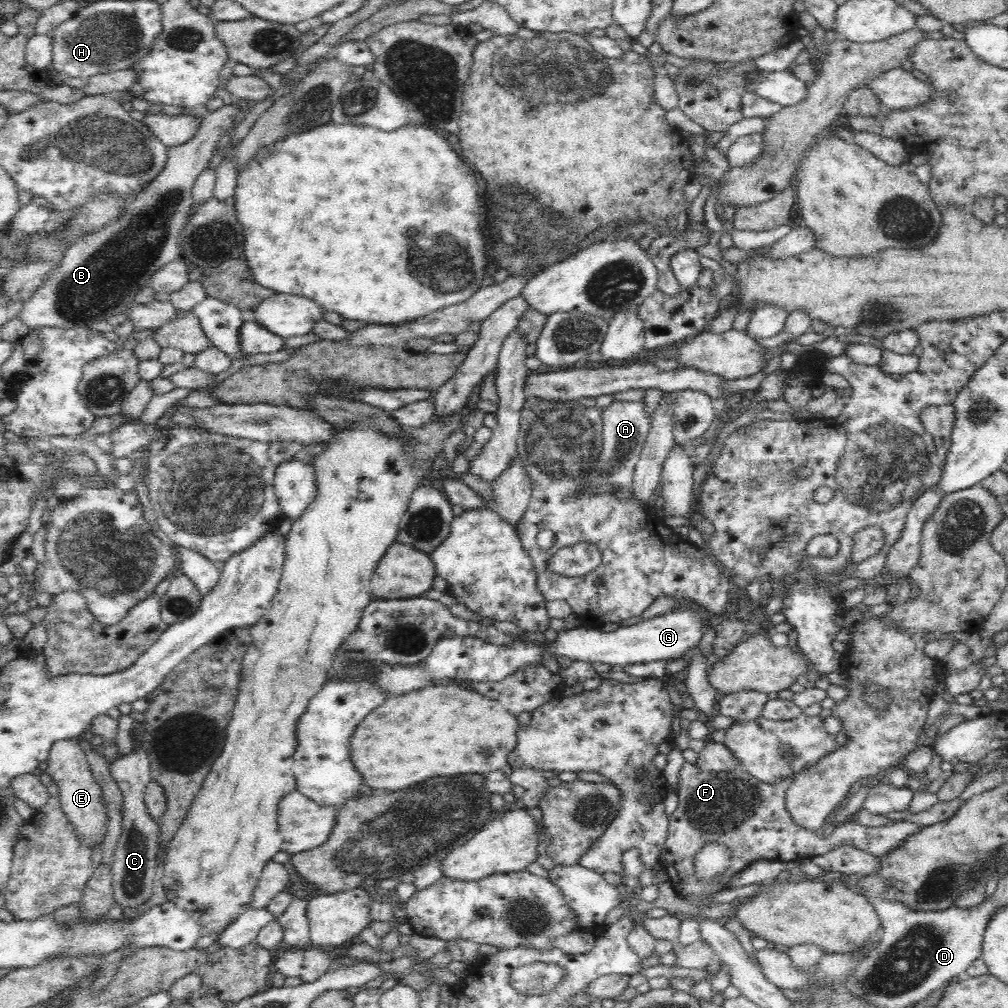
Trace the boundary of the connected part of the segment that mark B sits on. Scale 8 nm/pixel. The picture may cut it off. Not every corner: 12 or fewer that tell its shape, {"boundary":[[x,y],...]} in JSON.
{"boundary":[[200,119],[125,214],[76,240],[24,302],[30,329],[125,310],[182,259],[192,187],[234,124]]}

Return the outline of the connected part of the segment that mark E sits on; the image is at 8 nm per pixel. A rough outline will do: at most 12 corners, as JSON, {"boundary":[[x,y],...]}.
{"boundary":[[77,739],[56,740],[46,772],[84,846],[108,828],[102,788]]}

